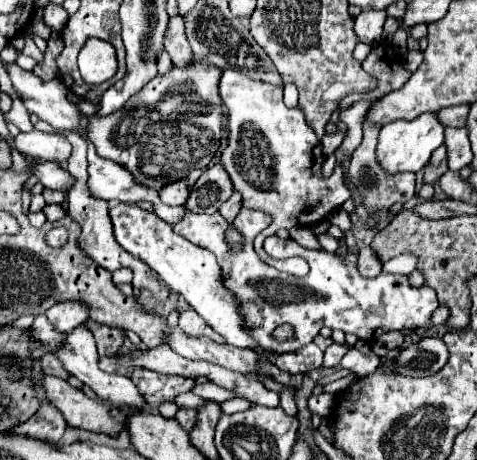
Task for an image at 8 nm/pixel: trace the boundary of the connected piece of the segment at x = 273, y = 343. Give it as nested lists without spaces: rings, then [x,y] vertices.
[[[242,208],[240,214],[234,220],[234,228],[242,234],[242,248],[238,252],[230,250],[230,244],[226,242],[226,230],[228,224],[226,220],[216,212],[212,216],[206,214],[186,214],[182,218],[182,222],[178,222],[174,226],[174,232],[178,232],[180,236],[184,236],[186,240],[190,240],[192,244],[206,248],[210,252],[214,252],[214,256],[218,258],[220,268],[224,270],[224,282],[228,282],[228,288],[232,292],[236,292],[236,298],[240,298],[240,302],[244,302],[244,322],[248,322],[248,330],[252,330],[252,338],[256,338],[256,342],[262,342],[264,348],[276,350],[276,352],[292,352],[298,346],[280,346],[280,342],[272,336],[272,332],[280,326],[280,324],[290,324],[294,330],[298,330],[298,342],[300,346],[306,346],[314,340],[314,336],[318,336],[318,332],[328,326],[328,328],[342,328],[342,332],[350,332],[356,334],[360,340],[370,342],[376,336],[382,336],[390,330],[428,330],[432,328],[432,312],[438,308],[438,298],[436,292],[430,286],[420,286],[414,288],[408,282],[408,276],[402,274],[380,274],[378,278],[362,278],[356,262],[358,262],[358,250],[350,250],[348,254],[340,256],[340,254],[328,254],[326,250],[314,250],[314,252],[306,252],[306,260],[310,264],[310,272],[304,278],[296,278],[290,274],[282,274],[276,268],[268,266],[266,262],[262,262],[258,258],[258,254],[252,248],[252,240],[272,222],[272,216],[260,210],[250,210],[250,208]]]

